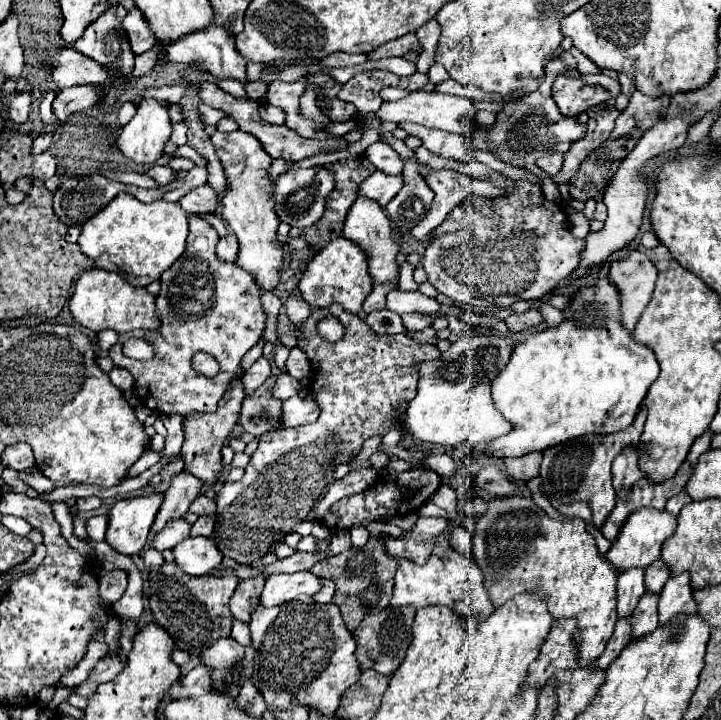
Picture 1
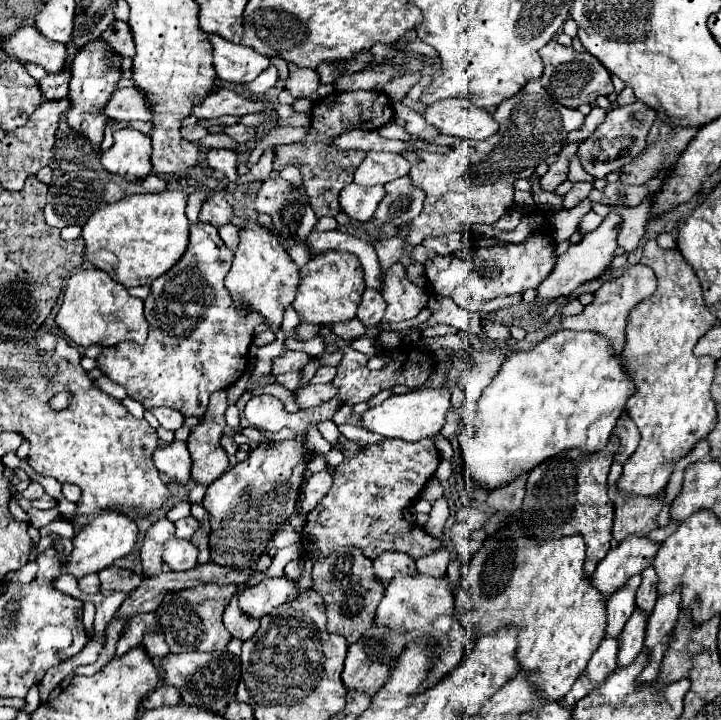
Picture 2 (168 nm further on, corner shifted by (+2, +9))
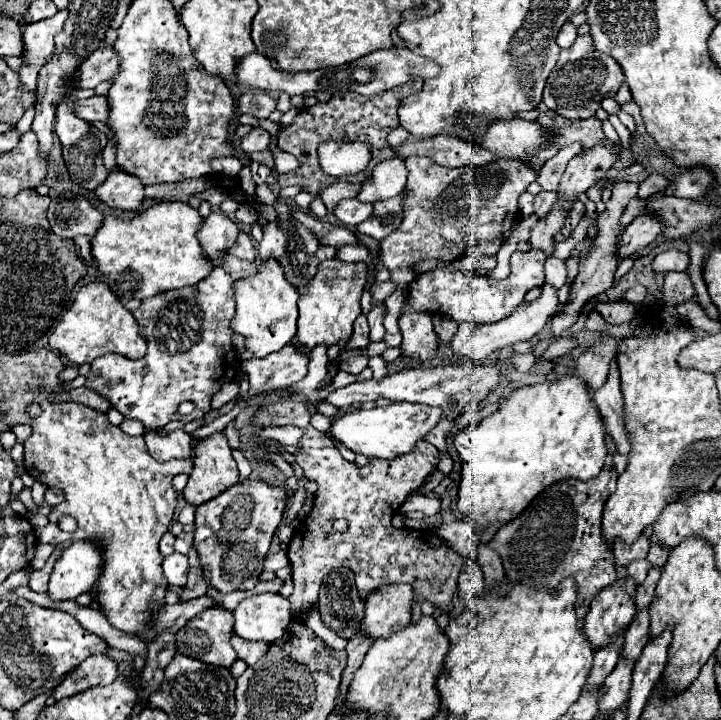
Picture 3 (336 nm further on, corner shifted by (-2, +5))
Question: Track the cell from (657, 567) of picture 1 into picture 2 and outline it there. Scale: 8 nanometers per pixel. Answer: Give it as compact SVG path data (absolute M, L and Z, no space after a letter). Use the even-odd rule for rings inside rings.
M649 566L641 572L641 586L637 590L637 606L639 608L645 608L647 612L653 610L655 600L657 600L657 582L659 582L659 578L657 578L657 572L653 566Z

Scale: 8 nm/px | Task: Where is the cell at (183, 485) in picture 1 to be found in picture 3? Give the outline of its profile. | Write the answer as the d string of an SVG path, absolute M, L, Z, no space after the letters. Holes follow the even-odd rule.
M145 430L143 438L149 454L161 462L173 458L189 458L193 454L191 436L187 432L159 434L159 430Z

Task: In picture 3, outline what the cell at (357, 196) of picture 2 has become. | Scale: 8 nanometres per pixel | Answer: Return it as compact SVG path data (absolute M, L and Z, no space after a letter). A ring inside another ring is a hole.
M349 198L349 200L341 200L335 206L333 216L341 220L345 226L357 226L359 222L369 218L369 212L373 212L371 204L361 204L357 198Z

